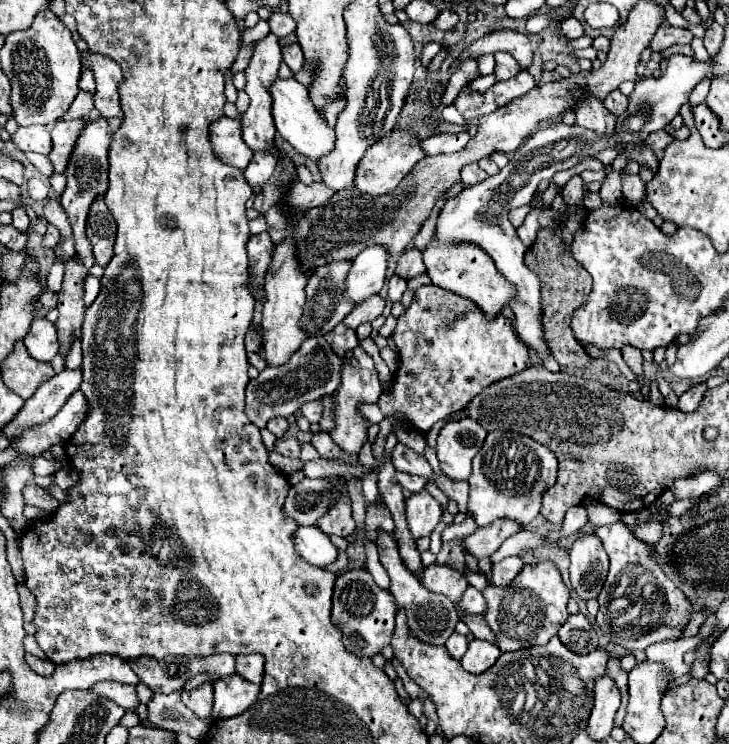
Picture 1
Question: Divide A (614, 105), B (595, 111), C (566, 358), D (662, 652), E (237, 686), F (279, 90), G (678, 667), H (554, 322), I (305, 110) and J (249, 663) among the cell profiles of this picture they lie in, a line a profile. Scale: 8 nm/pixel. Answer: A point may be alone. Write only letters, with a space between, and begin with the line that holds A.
A
B
C H
D G
E
F I
J

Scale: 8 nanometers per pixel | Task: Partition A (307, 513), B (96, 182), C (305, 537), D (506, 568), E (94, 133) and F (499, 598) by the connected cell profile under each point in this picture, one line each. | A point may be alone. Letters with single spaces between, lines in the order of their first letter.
A
B E
C
D
F

